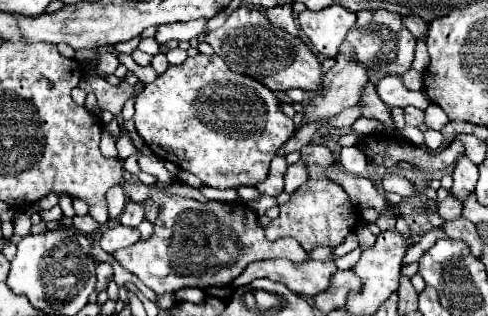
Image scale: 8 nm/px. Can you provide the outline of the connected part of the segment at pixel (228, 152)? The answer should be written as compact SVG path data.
M197 55L197 57L189 57L185 63L181 65L169 65L169 69L159 75L153 83L145 85L145 89L137 95L135 99L135 127L137 127L137 133L141 135L141 139L147 143L147 147L157 155L161 157L163 161L171 161L175 163L177 167L185 169L185 171L191 171L193 175L197 175L205 185L209 187L217 187L217 189L229 189L229 187L241 187L241 185L249 185L249 187L255 187L257 183L261 183L263 179L267 179L267 171L269 171L269 163L271 159L279 153L281 145L293 135L295 131L295 125L293 125L293 119L289 119L281 107L279 107L279 99L273 91L269 91L267 87L263 87L259 81L255 79L247 79L247 75L239 75L239 73L233 73L229 71L229 67L223 63L223 59L219 59L219 55L213 55L213 57L205 57L205 55Z

